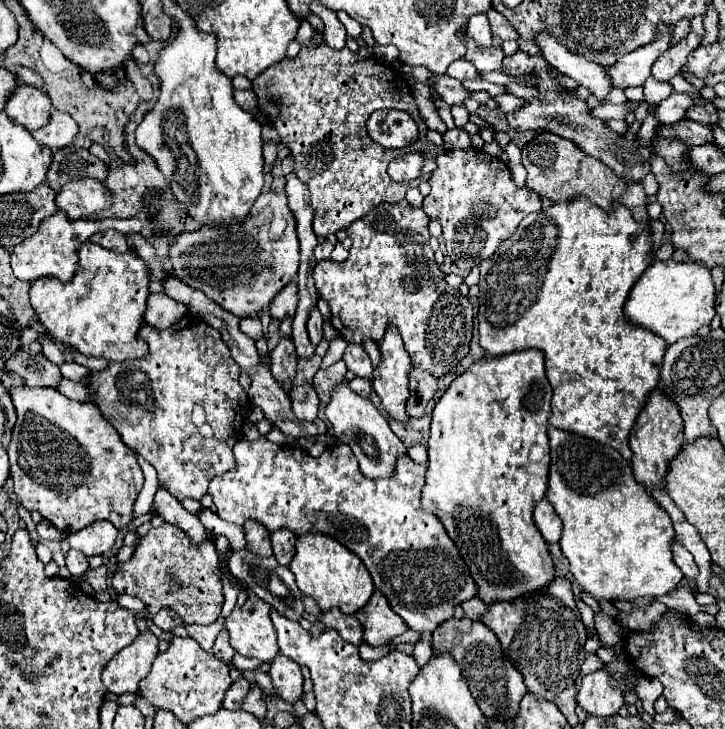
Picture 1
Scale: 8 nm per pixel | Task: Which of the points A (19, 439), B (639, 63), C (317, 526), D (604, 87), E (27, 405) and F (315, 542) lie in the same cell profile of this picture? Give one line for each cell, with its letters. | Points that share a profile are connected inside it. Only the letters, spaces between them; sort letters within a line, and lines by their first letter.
A E
B
C
D
F

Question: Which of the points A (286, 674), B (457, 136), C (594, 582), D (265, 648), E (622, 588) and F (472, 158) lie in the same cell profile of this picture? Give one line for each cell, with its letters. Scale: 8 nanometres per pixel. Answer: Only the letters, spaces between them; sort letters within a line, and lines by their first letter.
A
B
C E
D
F

